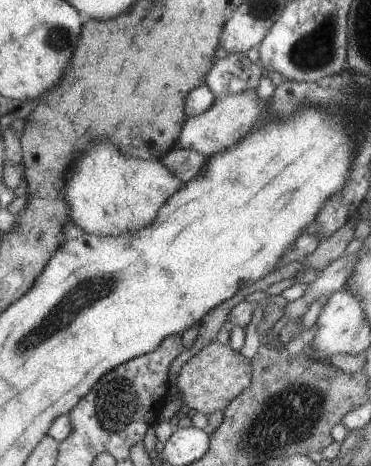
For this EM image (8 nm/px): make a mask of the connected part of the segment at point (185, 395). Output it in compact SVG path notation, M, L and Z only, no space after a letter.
M213 340L181 366L174 381L175 388L184 404L207 417L217 410L223 410L235 396L249 388L251 365L250 360L239 352Z

